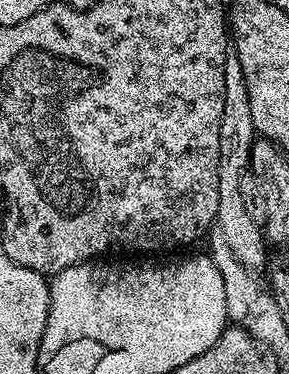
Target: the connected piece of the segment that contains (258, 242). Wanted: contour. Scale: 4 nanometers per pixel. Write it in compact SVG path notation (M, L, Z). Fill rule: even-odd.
M230 50L225 63L225 97L223 98L223 118L219 122L219 210L215 221L216 231L231 246L231 254L239 258L243 267L250 270L264 269L267 264L267 241L262 225L257 224L243 207L243 193L239 190L242 178L250 171L249 159L251 158L251 146L255 139L253 123L251 122L251 102L247 98L247 86L243 78L243 70L239 66L239 58L236 52Z

